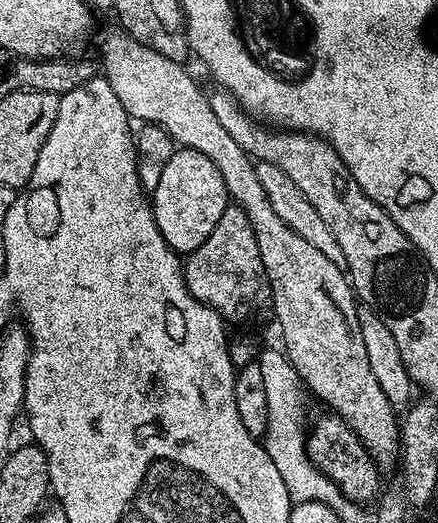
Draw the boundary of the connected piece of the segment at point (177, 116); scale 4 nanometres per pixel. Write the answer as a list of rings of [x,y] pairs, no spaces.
[[[116,31],[102,42],[101,60],[99,59],[103,78],[109,83],[111,90],[115,90],[115,98],[123,102],[134,121],[158,124],[160,128],[167,130],[174,145],[199,150],[201,154],[207,154],[215,162],[215,166],[219,166],[219,174],[223,174],[230,201],[245,211],[251,222],[251,230],[255,230],[255,242],[259,242],[259,258],[263,258],[263,270],[273,291],[273,315],[276,323],[281,323],[281,336],[285,339],[283,351],[299,374],[302,385],[312,395],[314,392],[329,407],[326,409],[330,413],[345,421],[345,425],[363,442],[378,469],[396,469],[402,447],[399,412],[391,402],[387,402],[387,394],[383,394],[383,389],[379,387],[379,382],[367,362],[367,346],[363,346],[363,330],[359,330],[357,317],[359,301],[348,275],[342,268],[335,266],[331,258],[326,258],[321,251],[315,250],[315,246],[306,242],[287,222],[283,222],[279,214],[275,214],[275,209],[272,208],[271,202],[267,202],[267,193],[259,182],[253,157],[245,153],[243,146],[239,146],[239,142],[235,142],[235,138],[227,134],[219,118],[215,118],[215,110],[211,110],[206,89],[203,90],[197,85],[196,78],[184,68],[186,65],[179,60],[163,58],[159,50],[151,50],[124,31]]]

